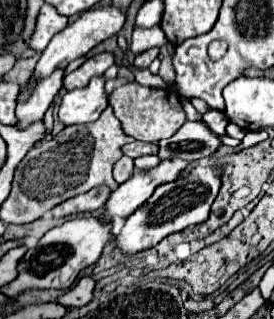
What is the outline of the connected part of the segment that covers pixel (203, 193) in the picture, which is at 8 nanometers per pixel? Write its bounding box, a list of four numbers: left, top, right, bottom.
[113,166,219,256]

